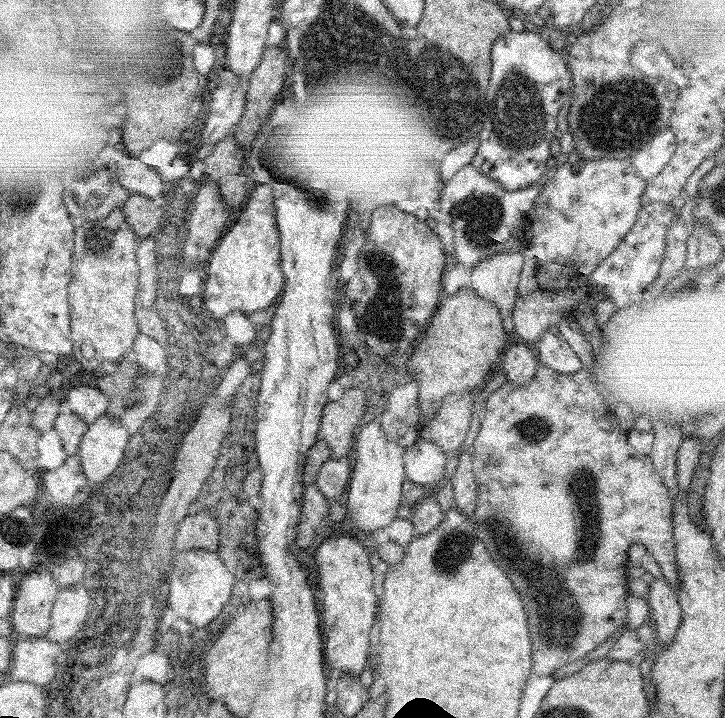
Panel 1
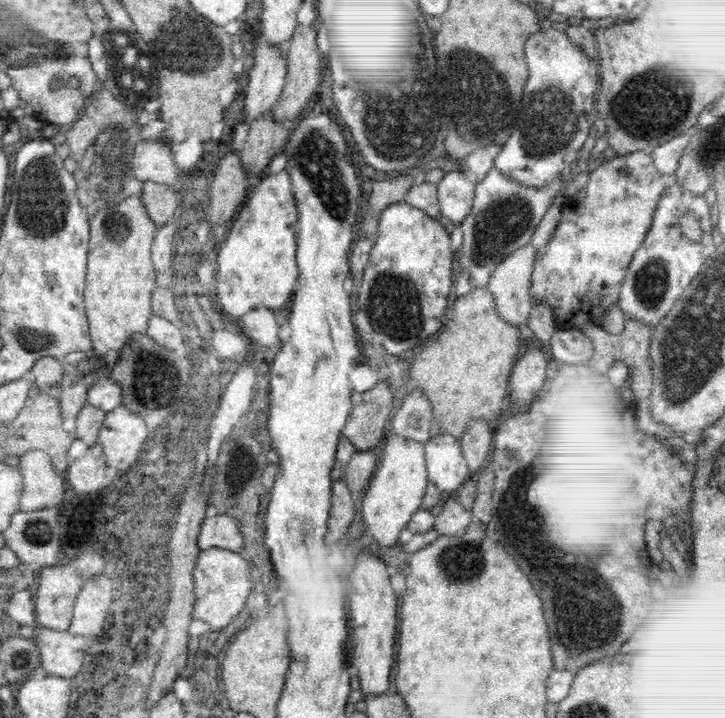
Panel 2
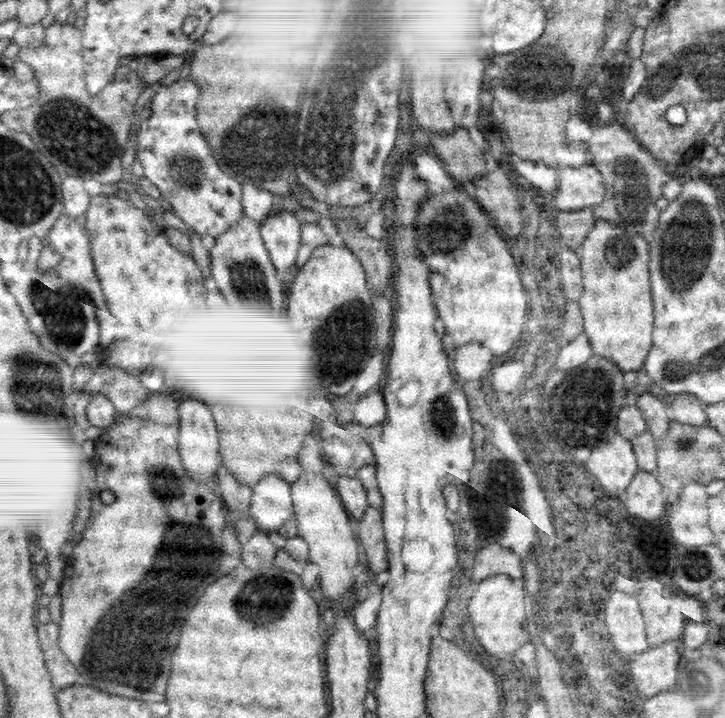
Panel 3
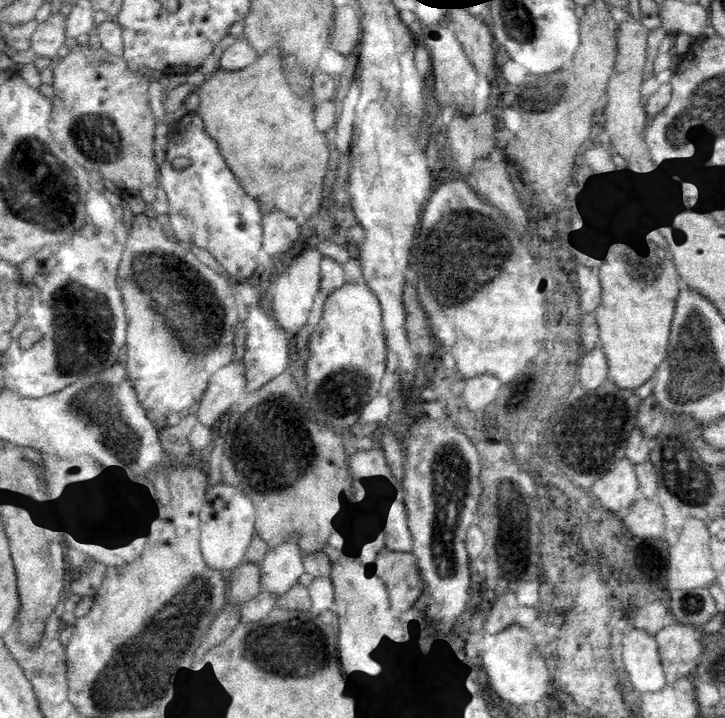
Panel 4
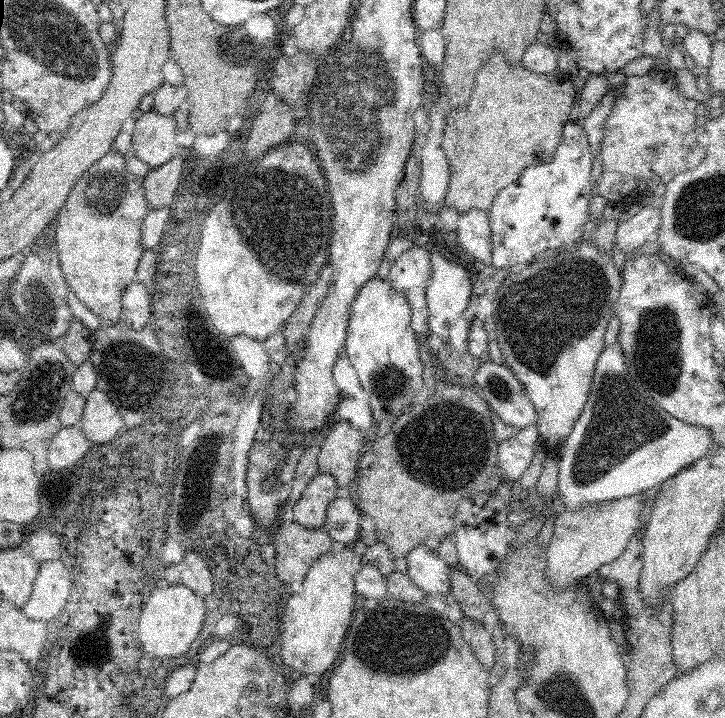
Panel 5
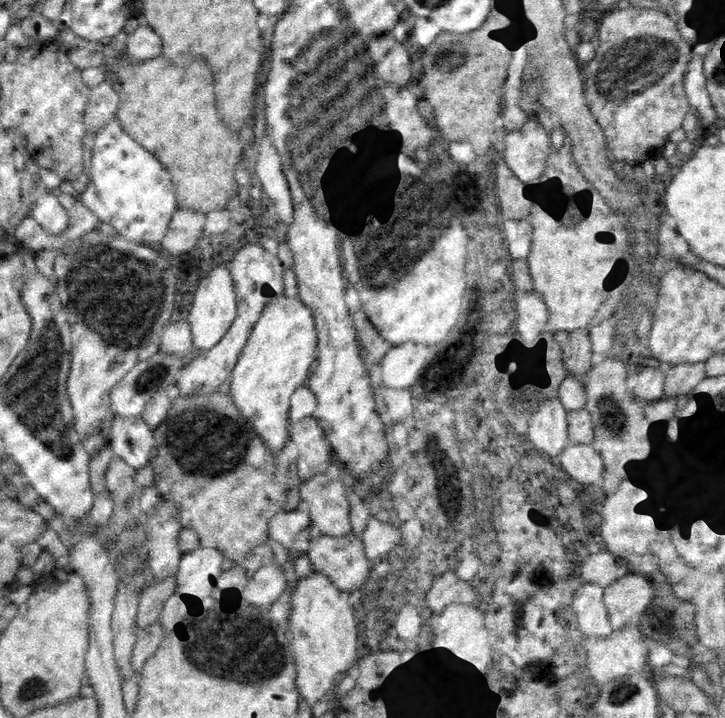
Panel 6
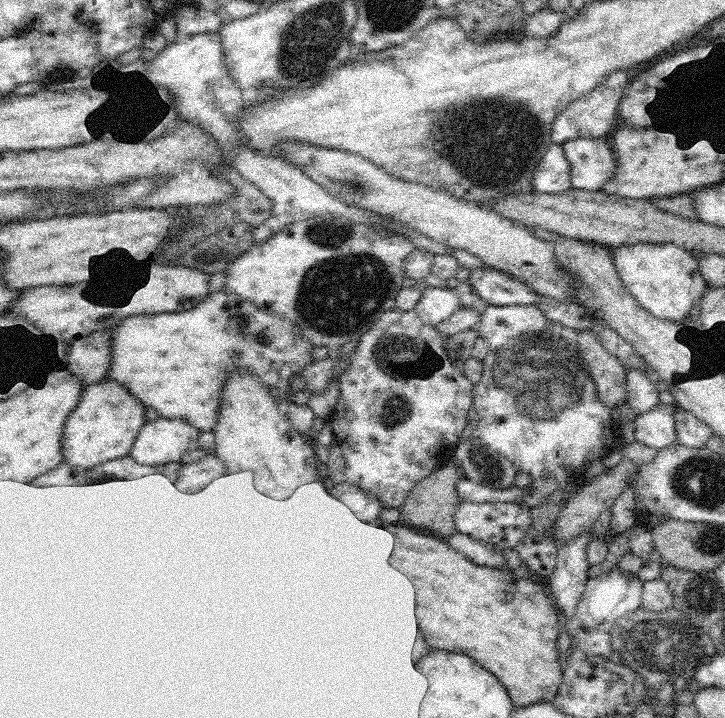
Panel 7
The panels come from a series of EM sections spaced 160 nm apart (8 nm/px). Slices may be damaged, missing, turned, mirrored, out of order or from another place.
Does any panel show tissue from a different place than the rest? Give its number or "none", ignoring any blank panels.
7

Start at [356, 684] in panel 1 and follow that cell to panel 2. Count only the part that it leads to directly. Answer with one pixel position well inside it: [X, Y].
[389, 708]

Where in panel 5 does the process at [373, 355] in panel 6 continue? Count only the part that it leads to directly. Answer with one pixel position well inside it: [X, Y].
[297, 329]

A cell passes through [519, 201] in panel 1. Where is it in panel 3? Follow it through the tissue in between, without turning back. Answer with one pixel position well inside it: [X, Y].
[240, 267]

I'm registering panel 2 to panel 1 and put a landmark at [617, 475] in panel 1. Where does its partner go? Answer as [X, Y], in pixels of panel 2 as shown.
[638, 459]

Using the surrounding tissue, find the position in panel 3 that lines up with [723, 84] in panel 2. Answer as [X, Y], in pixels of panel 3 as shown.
[10, 120]

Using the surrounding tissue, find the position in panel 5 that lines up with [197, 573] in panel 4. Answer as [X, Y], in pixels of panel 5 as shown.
[504, 568]

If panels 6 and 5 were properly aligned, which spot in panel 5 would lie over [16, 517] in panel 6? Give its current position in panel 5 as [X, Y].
[625, 550]

